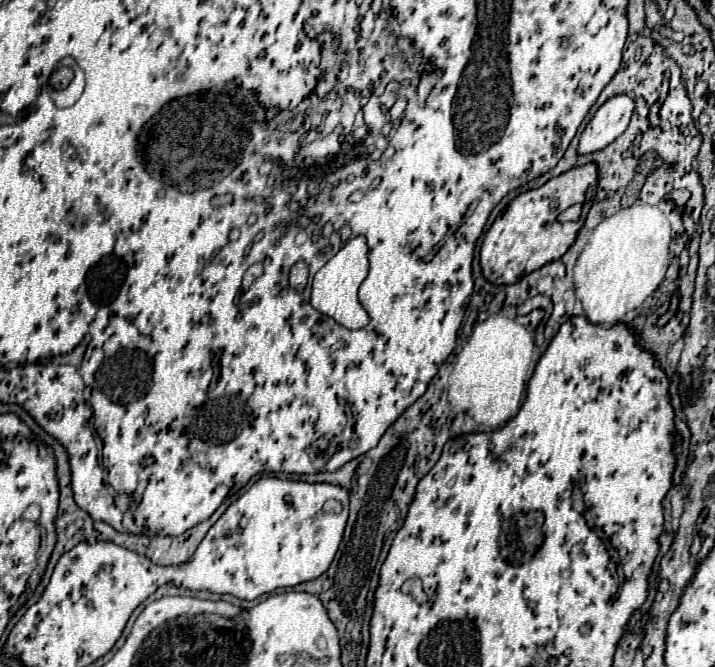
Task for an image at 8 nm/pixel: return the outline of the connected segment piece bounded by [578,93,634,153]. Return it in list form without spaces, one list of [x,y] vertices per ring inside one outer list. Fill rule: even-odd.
[[[626,93],[610,97],[598,111],[592,115],[590,123],[584,127],[580,135],[578,153],[594,153],[610,145],[630,123],[634,111],[634,99]]]

